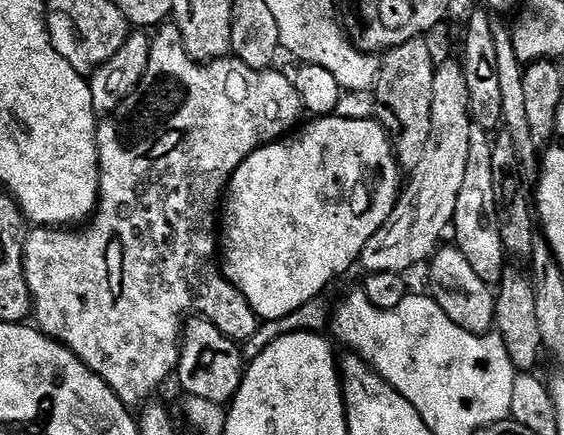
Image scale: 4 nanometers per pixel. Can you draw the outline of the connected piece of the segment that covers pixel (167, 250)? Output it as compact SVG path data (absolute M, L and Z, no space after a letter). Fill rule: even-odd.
M165 24L157 33L154 33L151 38L151 56L143 80L137 85L137 89L122 102L119 109L102 117L97 123L97 155L101 175L99 176L96 211L88 225L81 228L86 228L86 230L81 230L76 234L76 229L73 228L37 226L30 229L25 236L25 275L29 292L33 295L33 318L38 329L44 331L49 337L63 342L69 350L75 352L96 375L111 387L128 408L143 406L154 395L152 393L155 388L161 385L171 372L176 371L181 332L187 317L208 318L209 322L215 324L237 344L244 344L251 336L255 336L259 325L257 314L251 308L251 304L247 304L240 290L225 279L219 265L219 207L222 205L229 179L239 168L239 164L247 160L249 153L258 146L276 142L282 136L288 135L302 121L301 114L303 115L301 97L290 75L288 78L287 75L280 74L277 68L252 70L247 68L247 64L240 62L236 56L216 58L213 62L207 63L197 62L187 52L181 39L181 29L178 26Z

